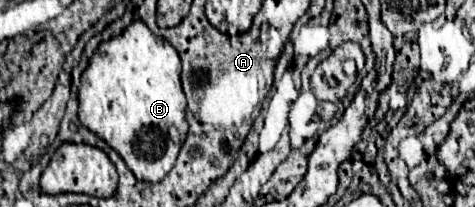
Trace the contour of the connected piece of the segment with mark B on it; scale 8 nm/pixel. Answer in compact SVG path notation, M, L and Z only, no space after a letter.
M132 22L118 38L102 44L82 74L80 124L114 148L138 180L160 182L176 164L184 144L186 96L180 84L178 52L154 36L144 22Z

